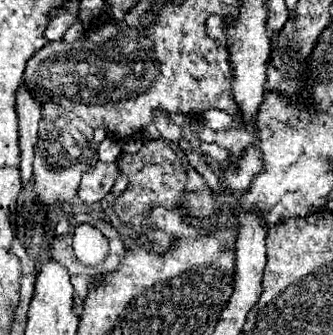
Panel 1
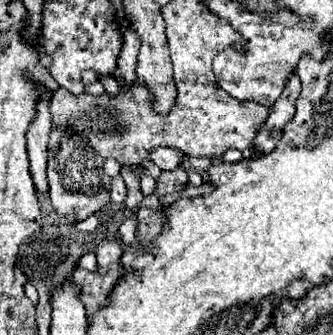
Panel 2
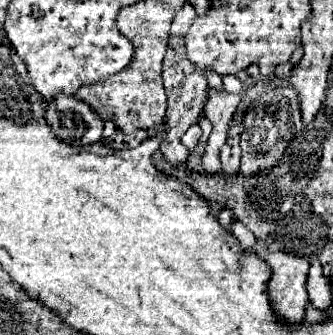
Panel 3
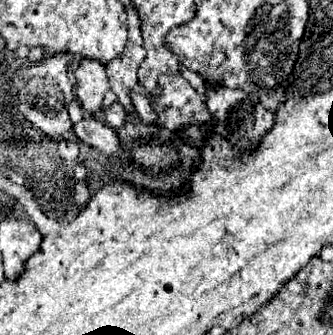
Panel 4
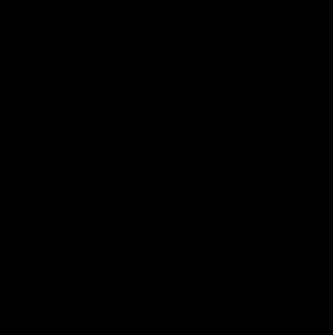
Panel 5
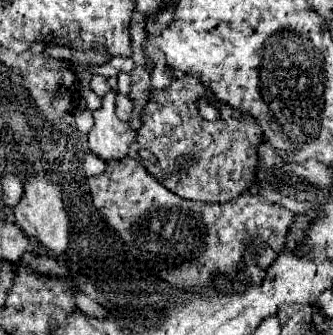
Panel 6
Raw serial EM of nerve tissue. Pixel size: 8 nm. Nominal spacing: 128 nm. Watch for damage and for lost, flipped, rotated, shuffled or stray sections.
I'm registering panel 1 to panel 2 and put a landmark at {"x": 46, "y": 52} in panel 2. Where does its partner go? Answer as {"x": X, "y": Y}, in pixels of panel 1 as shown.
{"x": 34, "y": 8}

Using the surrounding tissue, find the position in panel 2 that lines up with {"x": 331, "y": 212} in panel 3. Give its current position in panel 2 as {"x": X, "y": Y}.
{"x": 13, "y": 232}

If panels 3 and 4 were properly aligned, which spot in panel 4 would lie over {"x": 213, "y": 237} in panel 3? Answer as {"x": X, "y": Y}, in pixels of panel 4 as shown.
{"x": 97, "y": 219}

